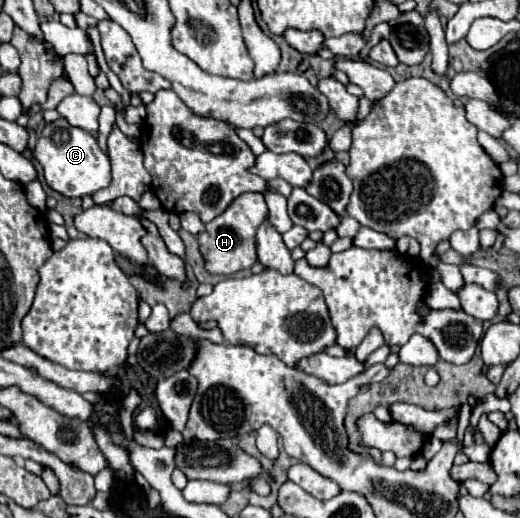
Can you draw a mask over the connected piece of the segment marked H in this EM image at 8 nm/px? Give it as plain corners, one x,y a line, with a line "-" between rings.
244,193
240,195
222,215
206,223
206,229
198,235
200,251
206,261
206,269
210,273
218,275
232,275
242,269
250,269
256,263
256,249
254,249
254,237
262,221
266,219
266,203
264,195
260,193

